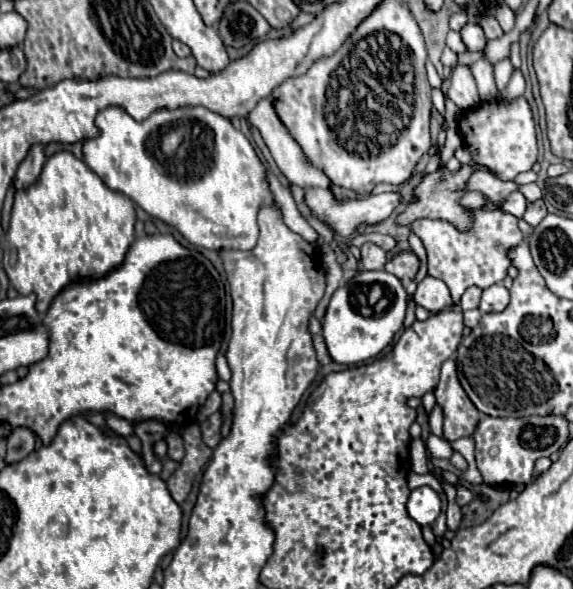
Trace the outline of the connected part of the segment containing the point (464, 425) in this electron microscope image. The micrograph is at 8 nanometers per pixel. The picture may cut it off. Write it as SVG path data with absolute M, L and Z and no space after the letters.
M447 360L441 366L441 380L433 392L435 392L437 404L443 410L445 440L453 442L463 436L473 436L481 420L481 412L475 408L475 404L461 388L455 360Z

